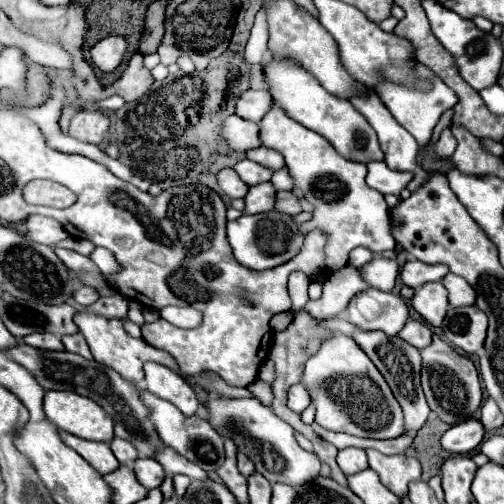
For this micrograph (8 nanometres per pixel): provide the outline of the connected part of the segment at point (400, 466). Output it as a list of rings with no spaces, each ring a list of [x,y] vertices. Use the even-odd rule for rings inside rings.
[[[368,449],[368,465],[380,477],[380,481],[398,497],[406,497],[408,485],[420,481],[420,463],[408,455],[382,455],[380,451]]]

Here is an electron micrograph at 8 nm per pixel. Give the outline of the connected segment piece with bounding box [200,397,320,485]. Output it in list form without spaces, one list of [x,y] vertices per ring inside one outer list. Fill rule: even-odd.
[[[212,399],[200,409],[204,417],[214,425],[220,435],[230,437],[234,443],[242,443],[248,457],[254,461],[256,471],[262,473],[270,483],[304,485],[320,475],[320,459],[314,453],[304,451],[294,439],[294,429],[278,419],[270,407],[262,405],[258,399]]]

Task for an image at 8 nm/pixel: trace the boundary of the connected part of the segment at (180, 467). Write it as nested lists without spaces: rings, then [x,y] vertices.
[[[164,447],[158,455],[156,455],[158,463],[170,473],[170,475],[176,475],[176,473],[182,473],[186,477],[190,477],[192,481],[206,481],[210,479],[206,471],[202,471],[198,465],[192,465],[188,459],[180,457],[174,449],[170,447]]]

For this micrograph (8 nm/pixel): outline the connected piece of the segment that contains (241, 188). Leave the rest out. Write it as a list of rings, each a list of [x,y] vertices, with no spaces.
[[[222,169],[216,179],[218,179],[220,195],[224,195],[226,199],[242,199],[244,193],[248,191],[248,187],[240,181],[240,177],[236,177],[234,169]]]

